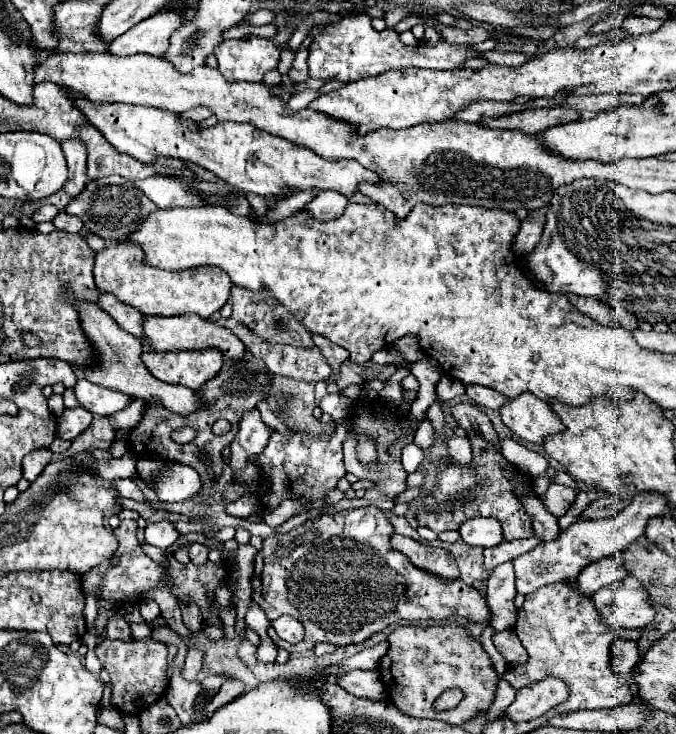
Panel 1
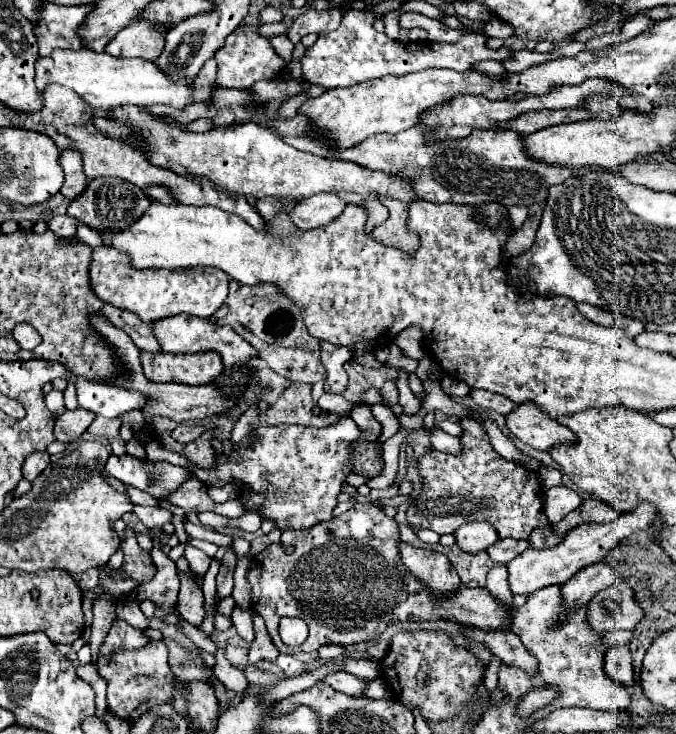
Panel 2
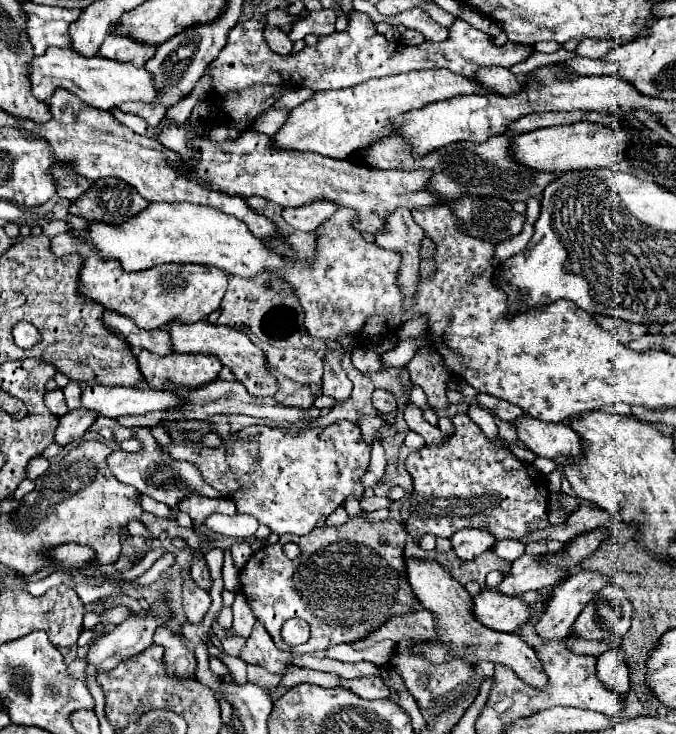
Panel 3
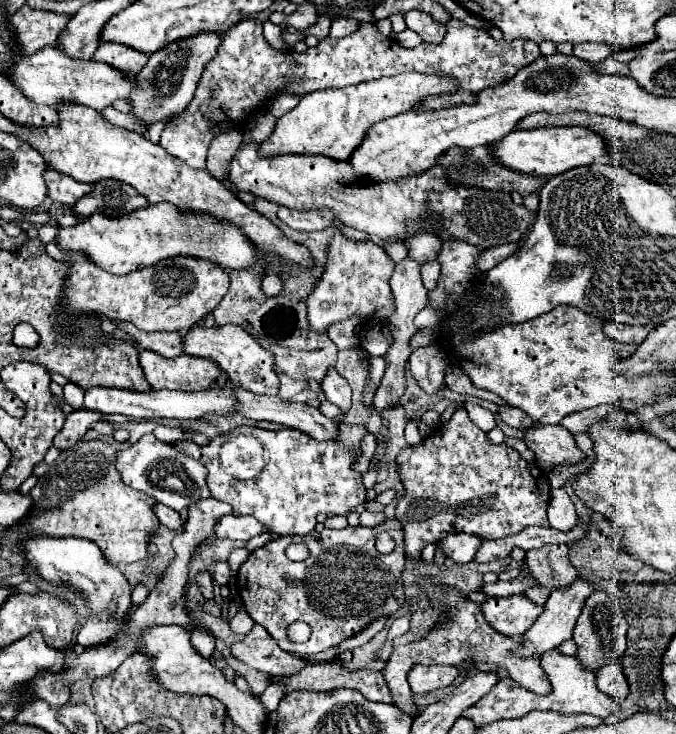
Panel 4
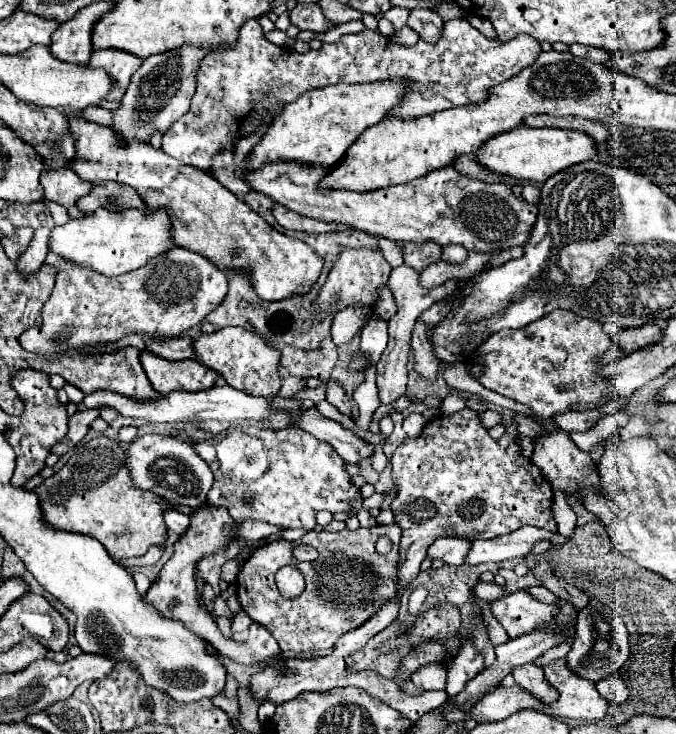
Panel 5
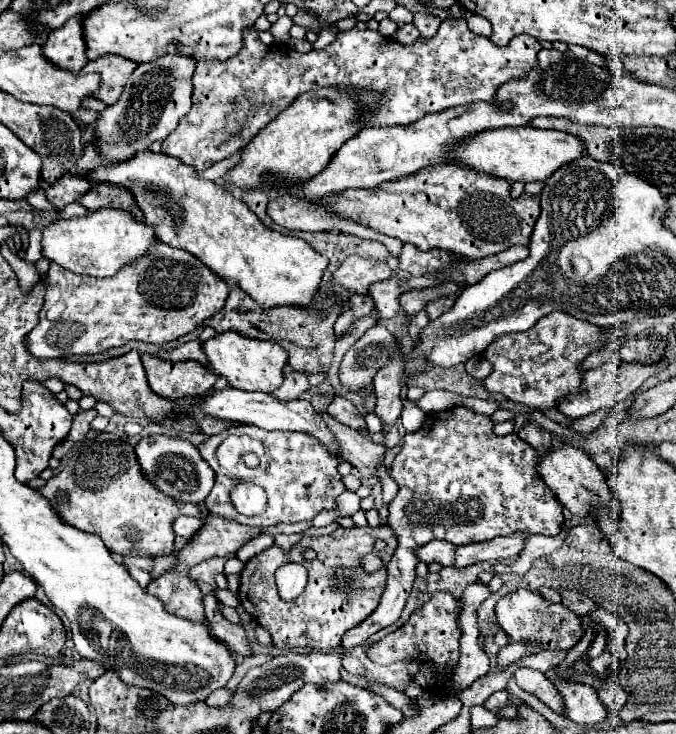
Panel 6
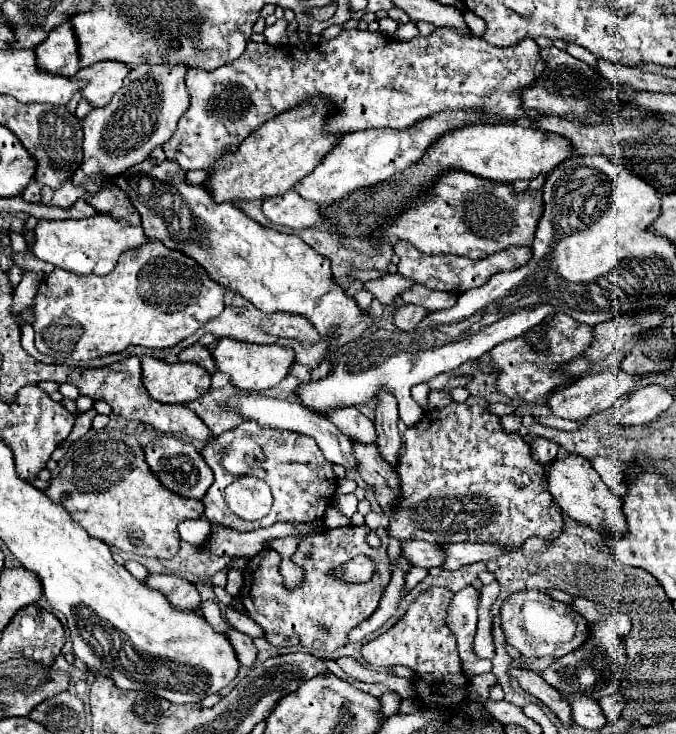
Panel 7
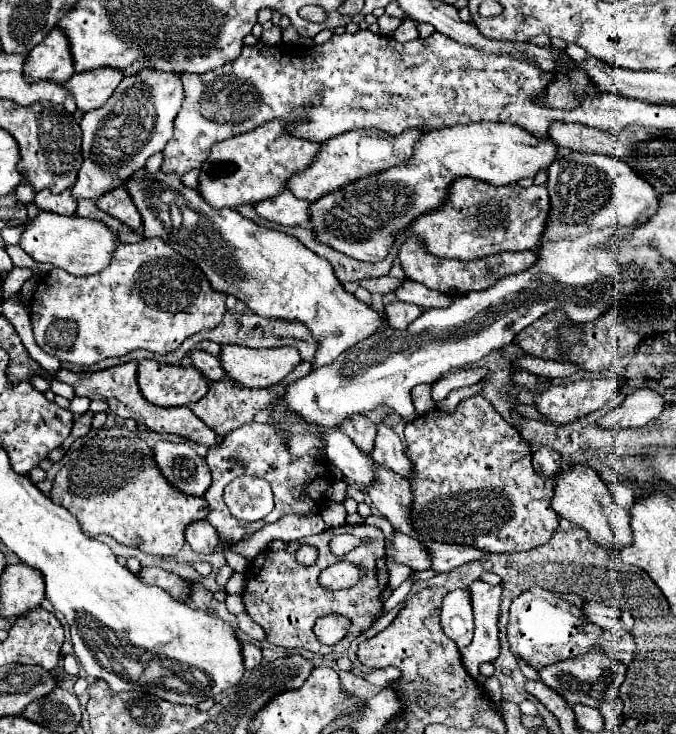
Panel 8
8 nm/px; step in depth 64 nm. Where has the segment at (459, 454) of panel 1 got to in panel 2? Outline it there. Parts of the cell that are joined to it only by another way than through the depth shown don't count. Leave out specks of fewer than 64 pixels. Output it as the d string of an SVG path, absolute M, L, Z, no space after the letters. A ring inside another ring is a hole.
M432 430L432 446L440 452L460 452L460 438L450 436L442 430Z

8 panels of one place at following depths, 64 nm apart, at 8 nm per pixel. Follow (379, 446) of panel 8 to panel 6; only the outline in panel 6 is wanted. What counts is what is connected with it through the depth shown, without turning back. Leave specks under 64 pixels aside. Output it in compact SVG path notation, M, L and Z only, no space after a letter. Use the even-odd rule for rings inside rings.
M392 348L392 360L388 360L388 364L374 378L374 392L378 398L374 414L384 424L390 426L384 442L384 446L388 448L400 442L398 432L394 428L394 422L400 418L400 412L404 408L400 400L400 390L404 386L404 380L400 380L400 376L404 376L404 364L400 364L400 356L396 356L396 348Z

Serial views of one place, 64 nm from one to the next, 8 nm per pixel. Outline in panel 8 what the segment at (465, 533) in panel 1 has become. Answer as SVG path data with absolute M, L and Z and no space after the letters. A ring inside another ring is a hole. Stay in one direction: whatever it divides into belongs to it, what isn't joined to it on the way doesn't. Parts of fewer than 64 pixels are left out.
M396 532L394 546L386 544L386 556L394 556L400 564L410 566L412 570L428 570L432 566L432 554L424 544L408 534Z

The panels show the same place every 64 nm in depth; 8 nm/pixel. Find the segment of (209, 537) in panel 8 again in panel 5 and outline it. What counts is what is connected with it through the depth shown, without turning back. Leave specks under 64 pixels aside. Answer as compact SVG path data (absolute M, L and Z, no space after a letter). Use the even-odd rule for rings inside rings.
M170 510L164 514L164 522L166 522L166 528L176 532L176 534L184 534L186 528L188 528L188 522L190 518L178 510Z

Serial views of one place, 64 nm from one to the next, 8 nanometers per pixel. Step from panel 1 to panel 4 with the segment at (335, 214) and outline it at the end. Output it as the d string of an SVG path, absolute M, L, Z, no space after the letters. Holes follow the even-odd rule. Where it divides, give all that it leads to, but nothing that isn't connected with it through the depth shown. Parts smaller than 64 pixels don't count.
M280 208L278 210L278 218L288 224L294 230L300 232L314 232L314 230L324 230L328 226L332 226L332 212L328 212L326 208L320 212L296 212L296 210L288 210L288 208Z

